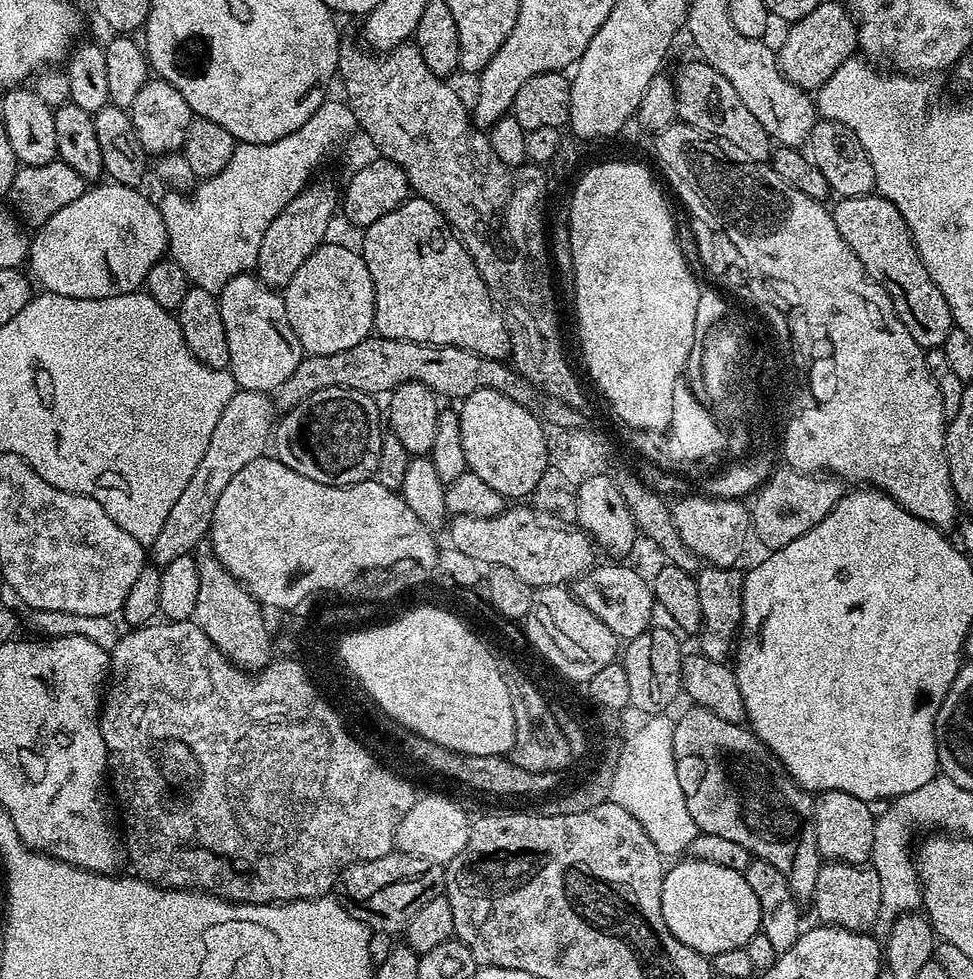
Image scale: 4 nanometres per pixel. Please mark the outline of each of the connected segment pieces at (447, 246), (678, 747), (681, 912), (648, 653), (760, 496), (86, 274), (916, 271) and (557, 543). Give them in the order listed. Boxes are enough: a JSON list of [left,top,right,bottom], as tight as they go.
[[362,198,512,361],[672,706,822,898],[662,859,761,958],[622,627,682,714],[750,467,845,549],[27,183,168,300],[830,194,954,350],[480,506,598,589]]

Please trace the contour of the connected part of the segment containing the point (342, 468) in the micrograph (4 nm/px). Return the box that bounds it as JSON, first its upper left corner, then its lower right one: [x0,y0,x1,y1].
[274,388,385,486]

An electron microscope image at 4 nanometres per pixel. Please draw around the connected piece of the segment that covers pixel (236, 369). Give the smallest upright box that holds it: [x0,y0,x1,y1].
[218,274,306,393]

